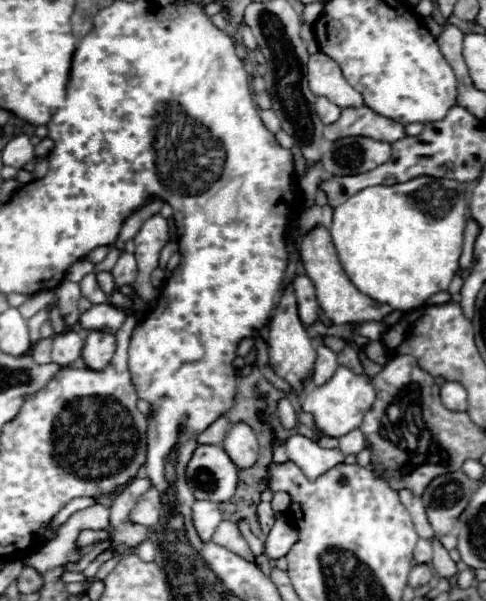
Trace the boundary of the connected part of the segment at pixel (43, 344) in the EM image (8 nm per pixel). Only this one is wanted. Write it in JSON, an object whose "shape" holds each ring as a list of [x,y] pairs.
{"shape":[[[40,339],[34,349],[34,361],[36,363],[50,363],[50,349],[52,349],[52,339]]]}

